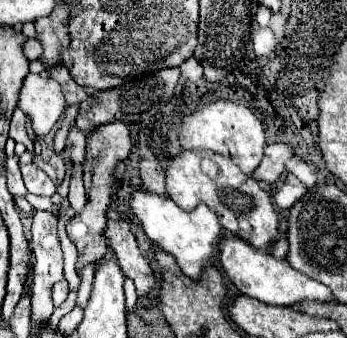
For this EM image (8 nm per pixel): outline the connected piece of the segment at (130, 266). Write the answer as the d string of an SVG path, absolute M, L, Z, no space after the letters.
M109 220L107 240L109 240L109 248L115 252L125 276L135 282L137 294L147 296L155 288L157 278L153 274L149 258L145 258L139 252L139 246L135 242L133 232L129 230L129 224L125 220L119 220L119 222Z

